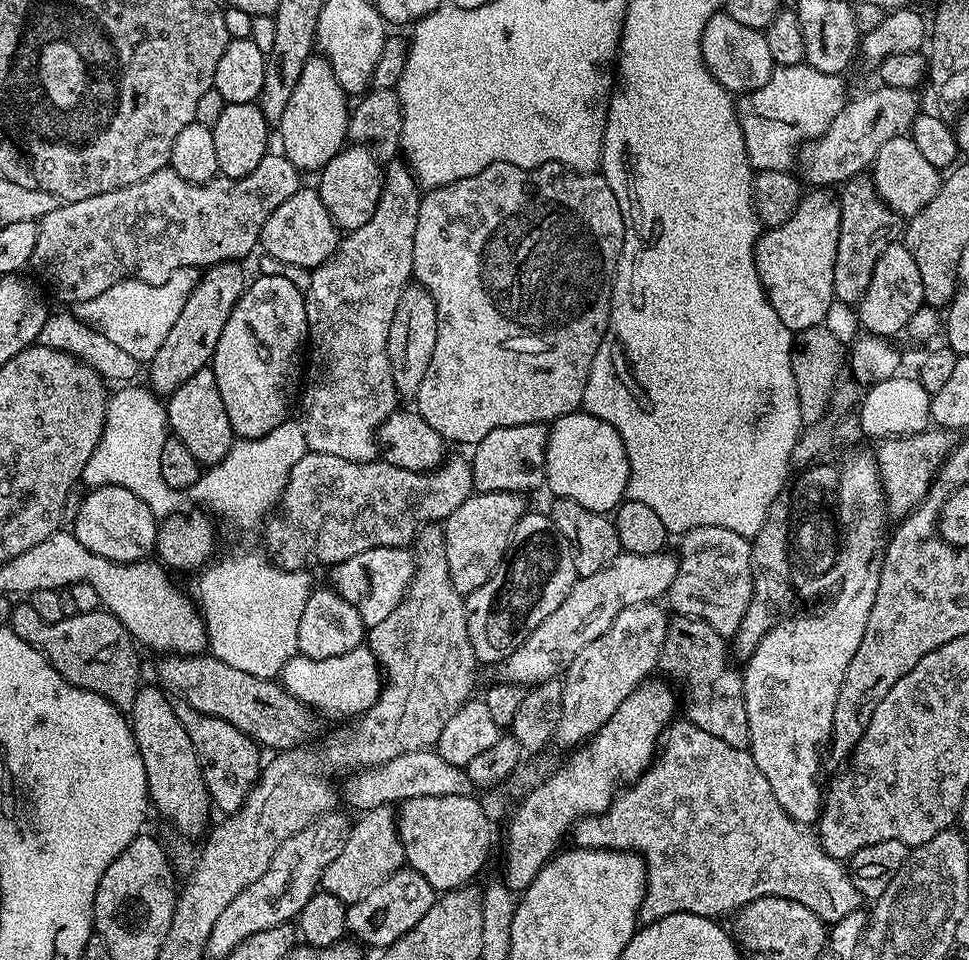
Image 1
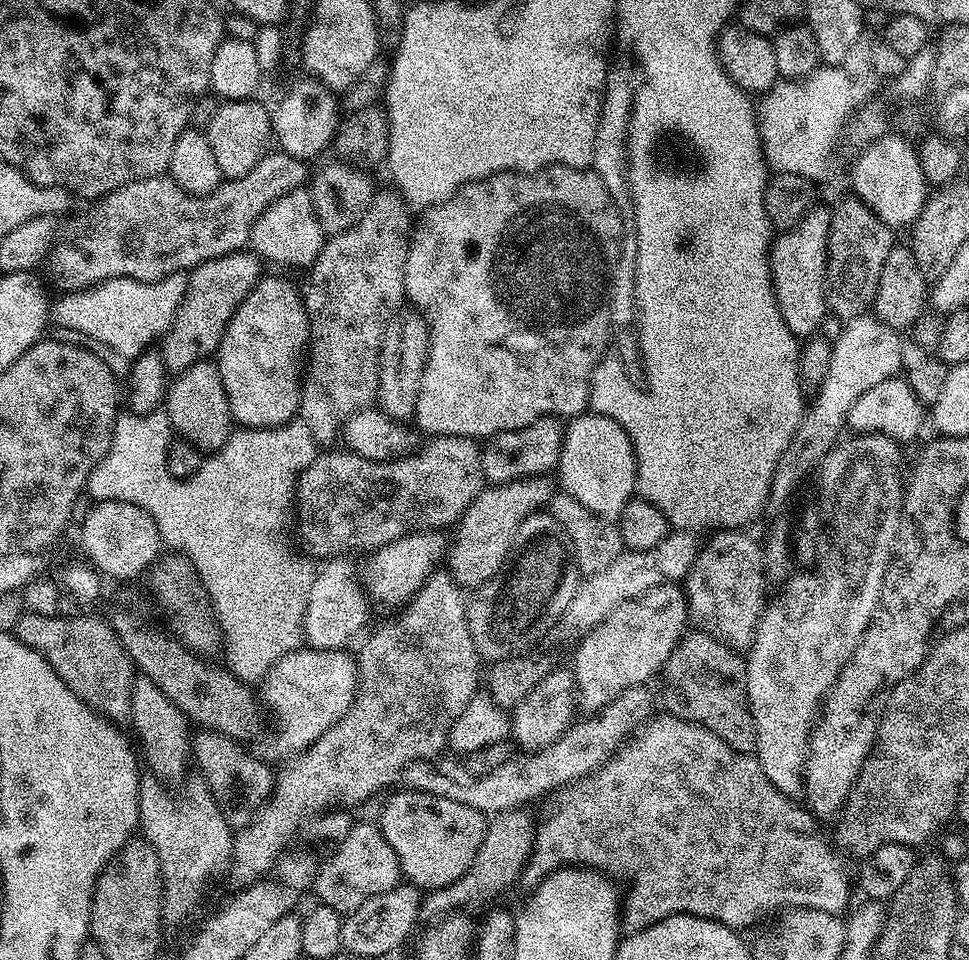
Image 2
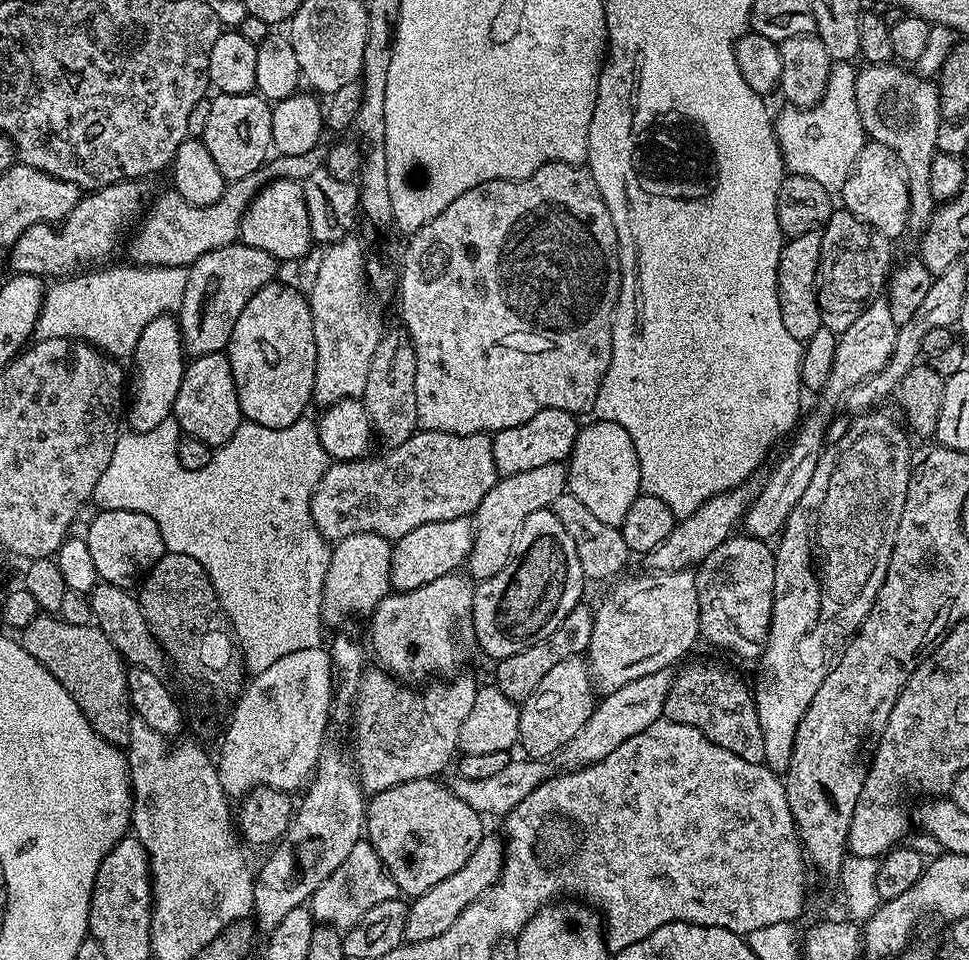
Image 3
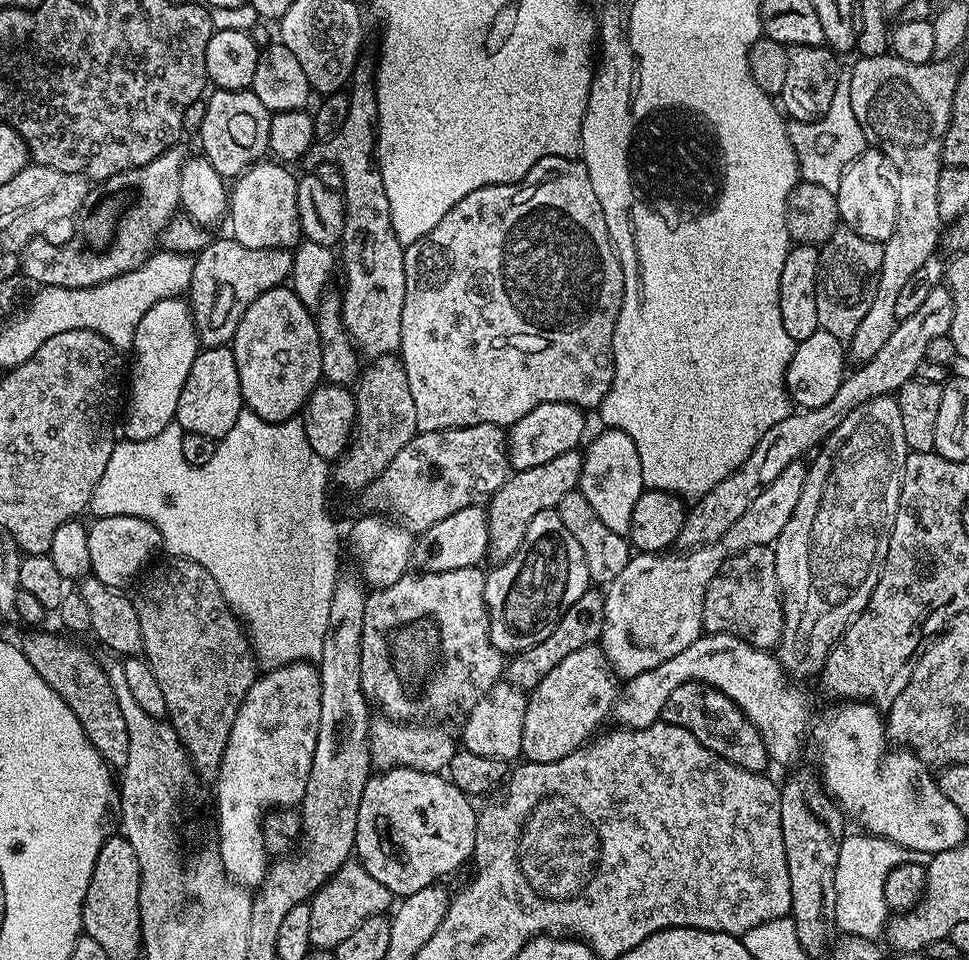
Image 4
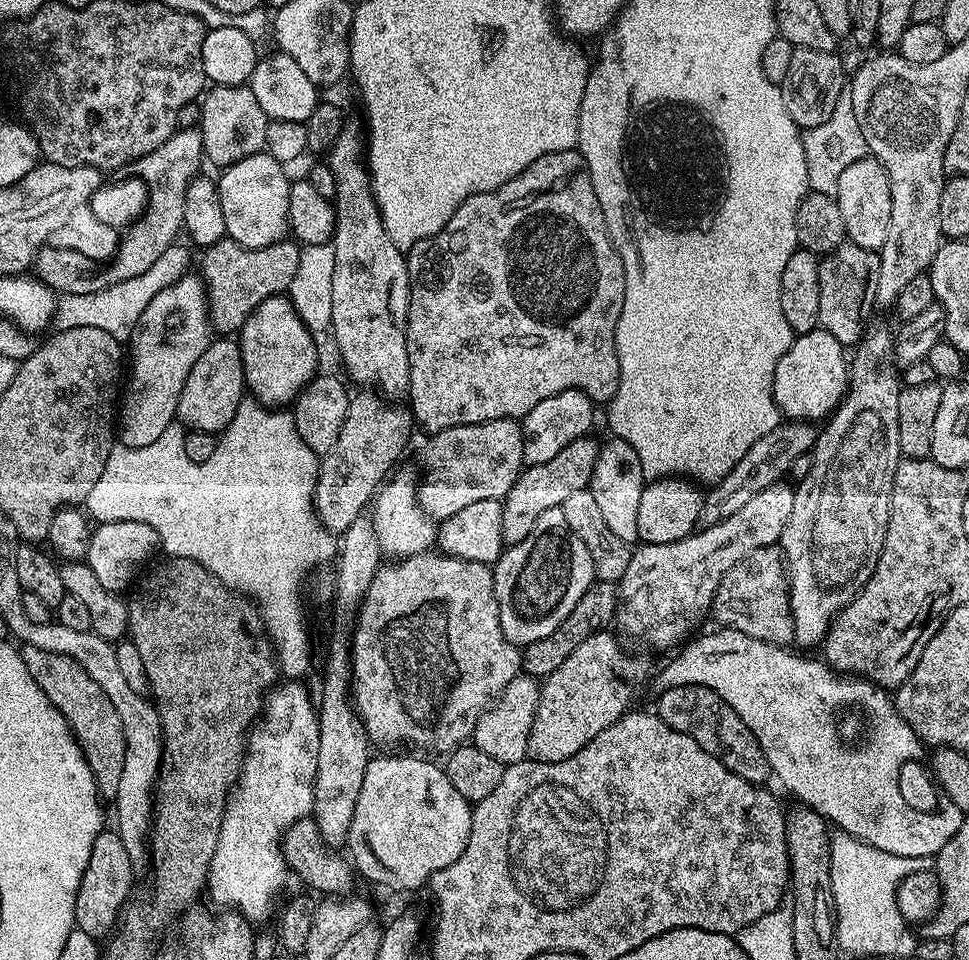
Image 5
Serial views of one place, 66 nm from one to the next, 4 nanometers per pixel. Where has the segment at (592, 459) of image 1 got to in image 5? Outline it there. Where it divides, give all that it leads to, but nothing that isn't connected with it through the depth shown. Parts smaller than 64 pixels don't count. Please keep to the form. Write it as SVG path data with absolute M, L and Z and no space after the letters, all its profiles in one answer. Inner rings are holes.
M612 438L609 441L609 444L605 443L600 449L598 458L594 462L594 472L587 487L594 494L594 499L600 507L606 523L609 524L610 530L614 530L614 534L618 534L618 538L622 538L622 542L632 546L640 540L638 534L638 501L642 498L642 490L646 483L642 474L642 462L638 462L638 454L634 454L634 446L630 446L625 440Z

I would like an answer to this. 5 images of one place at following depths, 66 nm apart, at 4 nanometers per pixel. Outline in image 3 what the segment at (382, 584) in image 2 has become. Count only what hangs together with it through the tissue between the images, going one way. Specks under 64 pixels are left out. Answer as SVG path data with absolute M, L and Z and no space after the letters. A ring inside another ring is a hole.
M466 516L450 518L446 522L426 522L426 526L410 530L410 534L395 541L392 549L391 587L398 592L409 592L434 582L434 578L453 575L459 569L456 567L467 561L473 535L473 521Z

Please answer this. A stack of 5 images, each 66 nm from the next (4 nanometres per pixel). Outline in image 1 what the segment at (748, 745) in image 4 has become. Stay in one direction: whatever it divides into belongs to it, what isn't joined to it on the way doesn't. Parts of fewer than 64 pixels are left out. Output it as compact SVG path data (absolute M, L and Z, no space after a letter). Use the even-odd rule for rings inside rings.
M677 615L668 621L658 668L661 673L669 672L664 674L677 685L684 684L682 712L691 724L714 734L714 738L722 738L726 746L747 749L750 728L746 722L744 678L741 669L728 661L724 644L725 637L718 635L714 626L693 616Z

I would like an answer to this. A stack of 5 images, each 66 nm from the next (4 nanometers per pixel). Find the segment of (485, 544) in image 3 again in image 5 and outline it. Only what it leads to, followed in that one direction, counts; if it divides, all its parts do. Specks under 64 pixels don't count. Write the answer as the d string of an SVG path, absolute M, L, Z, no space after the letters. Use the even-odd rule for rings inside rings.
M591 435L578 438L566 446L559 454L554 454L550 462L541 464L529 464L521 471L520 477L514 482L511 490L503 498L502 510L502 538L505 545L511 546L522 542L530 530L534 530L534 522L538 522L541 514L546 510L558 508L562 502L566 502L569 494L577 490L587 488L594 472L594 462L598 458L602 447L601 441L592 440Z

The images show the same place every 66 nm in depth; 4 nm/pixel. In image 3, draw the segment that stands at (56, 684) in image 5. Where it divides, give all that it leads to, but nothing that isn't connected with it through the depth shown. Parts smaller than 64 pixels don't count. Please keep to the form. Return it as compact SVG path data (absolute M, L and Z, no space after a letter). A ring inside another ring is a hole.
M41 614L34 618L34 622L30 622L30 626L19 629L18 643L26 650L26 654L42 662L42 666L46 666L46 670L50 670L50 674L54 674L54 678L58 678L62 686L66 686L66 694L70 694L70 698L78 702L78 710L82 710L86 722L94 726L94 730L103 740L110 742L115 748L127 749L130 742L130 722L134 719L134 713L128 700L126 662L120 657L110 638L106 638L106 634L102 634L102 630L95 623L70 626L55 615Z

